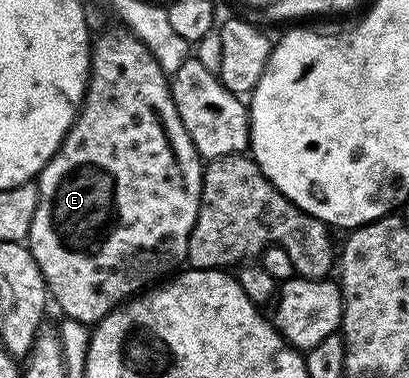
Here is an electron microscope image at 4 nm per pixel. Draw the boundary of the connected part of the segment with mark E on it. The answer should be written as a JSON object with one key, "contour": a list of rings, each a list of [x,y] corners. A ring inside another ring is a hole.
{"contour":[[[127,31],[119,32],[104,33],[97,41],[95,38],[91,42],[90,76],[88,87],[84,91],[84,100],[81,101],[80,112],[72,121],[68,134],[62,139],[58,151],[46,163],[46,167],[40,172],[35,182],[40,198],[38,207],[34,211],[34,219],[30,219],[30,231],[26,242],[28,250],[34,255],[34,263],[38,263],[44,282],[48,284],[48,291],[54,305],[61,309],[61,314],[65,318],[80,321],[87,327],[95,326],[96,322],[102,320],[111,309],[123,305],[125,301],[147,290],[153,283],[175,274],[187,262],[188,240],[200,210],[200,196],[204,182],[204,165],[200,152],[194,147],[178,115],[178,107],[174,107],[169,78],[158,67],[154,55],[150,55],[150,51],[137,37],[133,37]]]}

